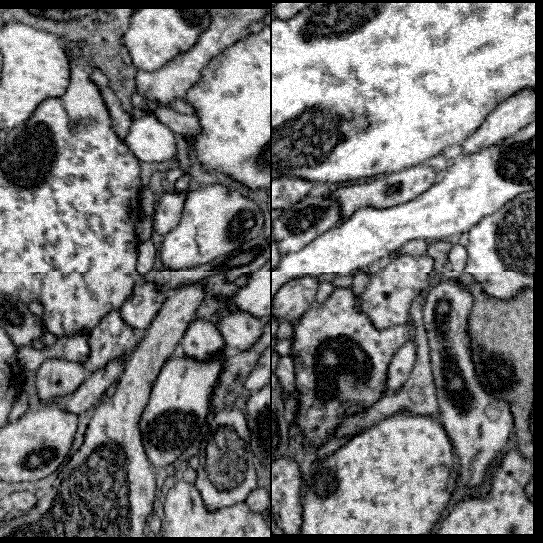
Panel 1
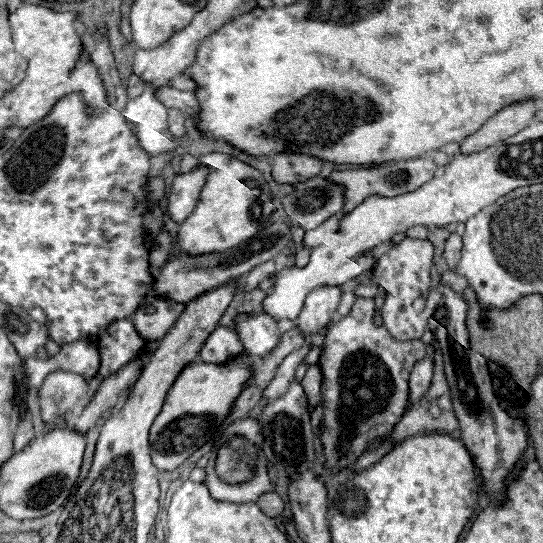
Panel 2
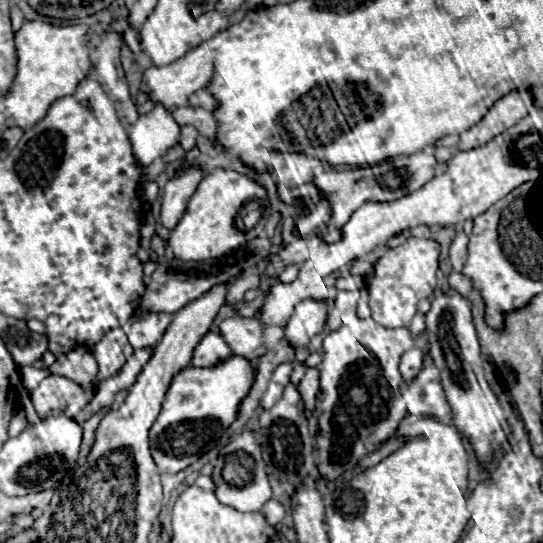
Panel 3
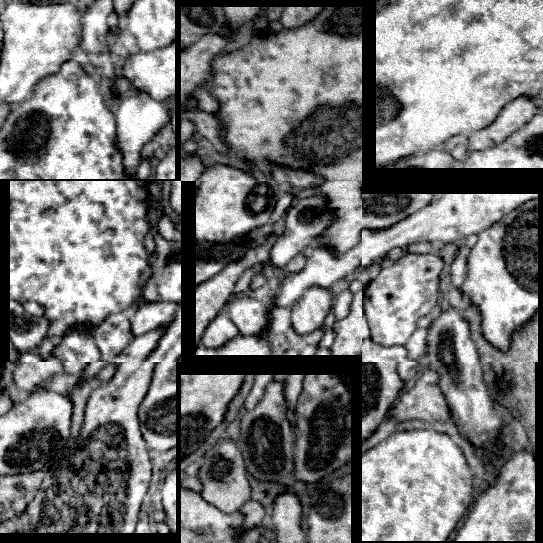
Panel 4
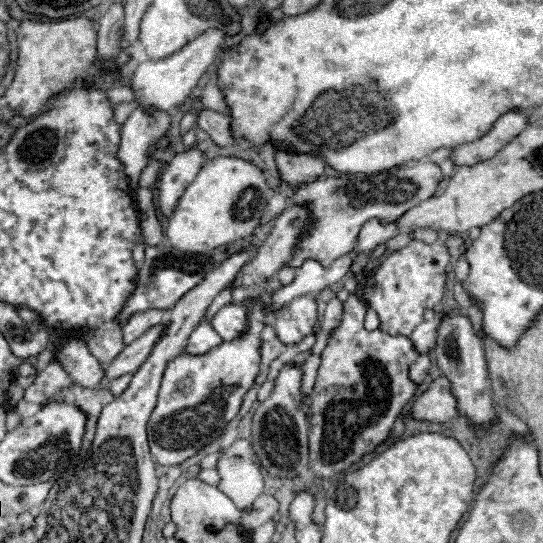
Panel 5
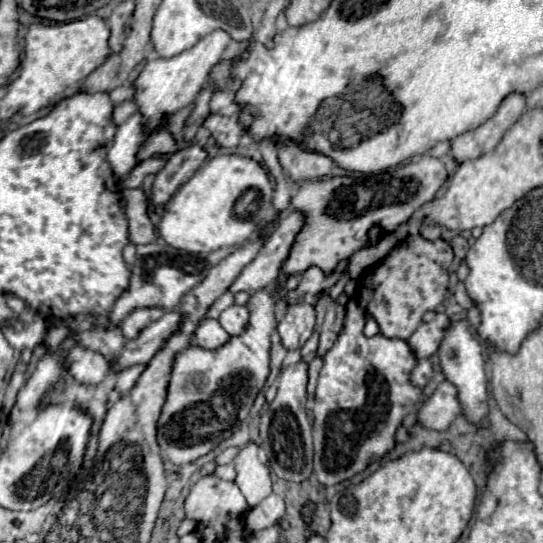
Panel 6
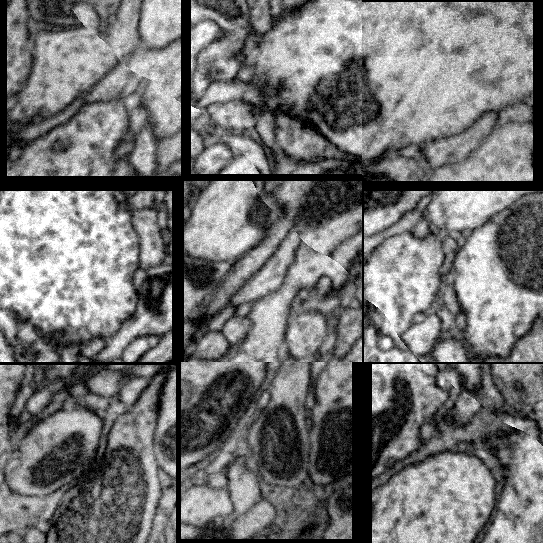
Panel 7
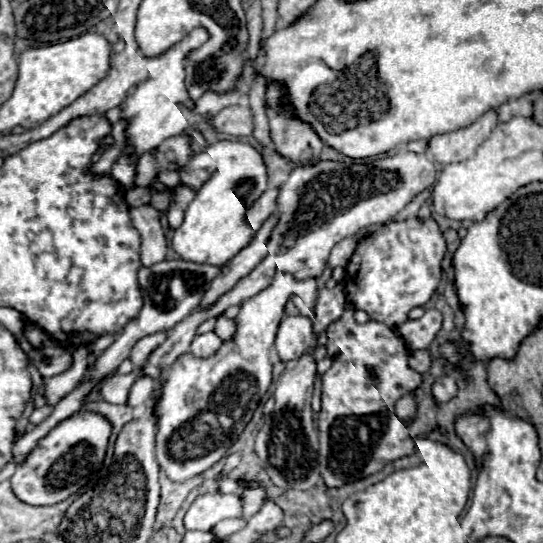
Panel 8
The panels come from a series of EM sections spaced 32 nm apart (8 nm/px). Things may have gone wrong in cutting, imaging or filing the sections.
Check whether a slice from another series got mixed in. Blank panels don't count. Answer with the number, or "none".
none

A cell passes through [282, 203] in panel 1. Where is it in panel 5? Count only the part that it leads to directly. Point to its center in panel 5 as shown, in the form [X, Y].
[296, 168]

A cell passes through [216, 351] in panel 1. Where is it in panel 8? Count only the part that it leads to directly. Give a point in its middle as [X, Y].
[204, 346]

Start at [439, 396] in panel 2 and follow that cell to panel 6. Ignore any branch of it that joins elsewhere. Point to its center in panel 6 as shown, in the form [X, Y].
[439, 414]

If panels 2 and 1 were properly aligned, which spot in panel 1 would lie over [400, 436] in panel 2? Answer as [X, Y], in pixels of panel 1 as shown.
[378, 419]

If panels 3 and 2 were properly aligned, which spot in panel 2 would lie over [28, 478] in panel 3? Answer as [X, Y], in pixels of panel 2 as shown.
[36, 500]

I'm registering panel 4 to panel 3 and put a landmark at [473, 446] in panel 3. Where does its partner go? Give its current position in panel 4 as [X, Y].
[475, 457]

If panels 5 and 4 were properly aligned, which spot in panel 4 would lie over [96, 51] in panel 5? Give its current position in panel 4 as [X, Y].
[84, 39]

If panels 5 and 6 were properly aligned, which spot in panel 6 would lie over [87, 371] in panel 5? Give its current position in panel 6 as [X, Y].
[84, 367]

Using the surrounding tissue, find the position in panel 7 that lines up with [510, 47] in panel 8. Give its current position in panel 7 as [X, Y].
[507, 58]

